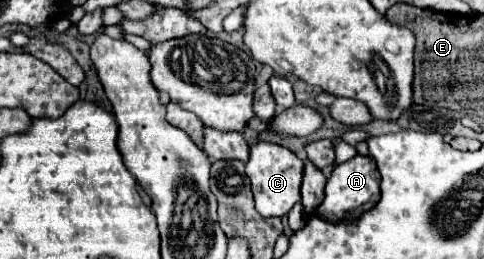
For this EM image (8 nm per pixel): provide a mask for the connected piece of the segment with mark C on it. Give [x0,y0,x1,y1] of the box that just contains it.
[245,141,303,217]

